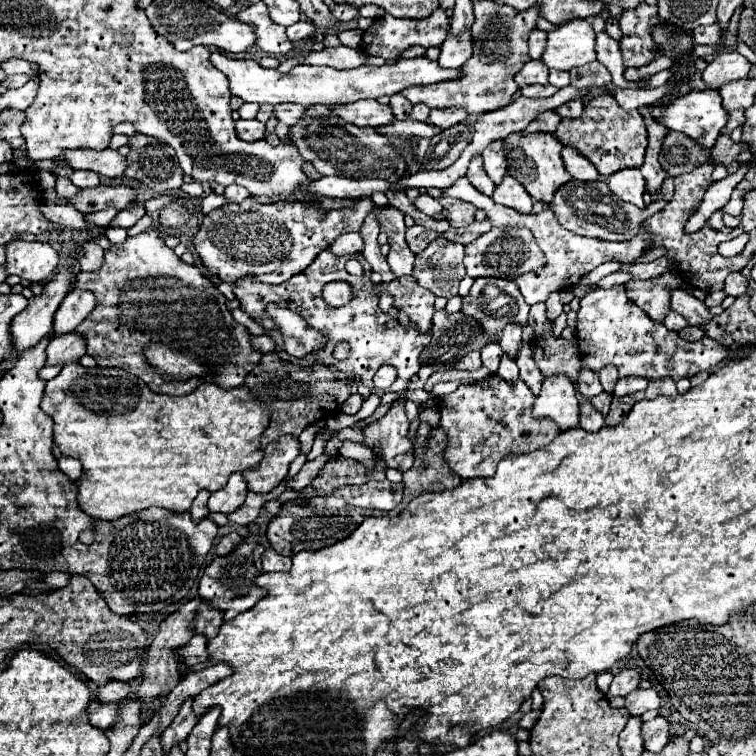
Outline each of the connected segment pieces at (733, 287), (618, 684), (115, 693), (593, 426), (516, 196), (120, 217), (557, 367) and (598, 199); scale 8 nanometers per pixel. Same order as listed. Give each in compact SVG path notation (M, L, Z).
M730 273L724 281L724 293L726 295L732 295L732 297L740 297L742 293L746 293L746 287L748 287L748 281L746 277L742 277L742 273Z
M624 669L618 675L614 675L614 681L610 685L608 697L616 697L616 695L628 695L630 691L638 689L640 683L640 673L636 669Z
M110 681L98 689L96 699L102 703L124 703L132 695L132 689L124 681Z
M578 395L580 401L580 427L594 433L604 425L604 417L602 413L590 403L590 399L584 399L582 395Z
M506 175L504 181L494 189L492 199L496 203L500 203L500 205L506 205L510 209L516 209L518 213L530 213L532 211L532 197L510 175Z
M134 205L134 207L128 207L128 209L122 209L112 221L110 221L110 227L122 227L122 229L128 229L132 227L138 219L144 217L144 207L142 205Z
M552 329L544 335L536 335L530 341L532 357L542 371L544 377L566 375L572 383L578 383L580 375L580 351L576 341L566 341L562 337L554 337Z
M576 179L564 183L554 193L554 199L548 203L548 207L554 211L554 215L558 217L564 229L586 237L606 239L606 241L632 239L638 233L640 223L644 223L644 219L648 219L648 213L650 213L648 207L638 209L630 203L622 203L620 199L614 199L614 195L610 195L610 189L602 179L594 183L578 183Z

